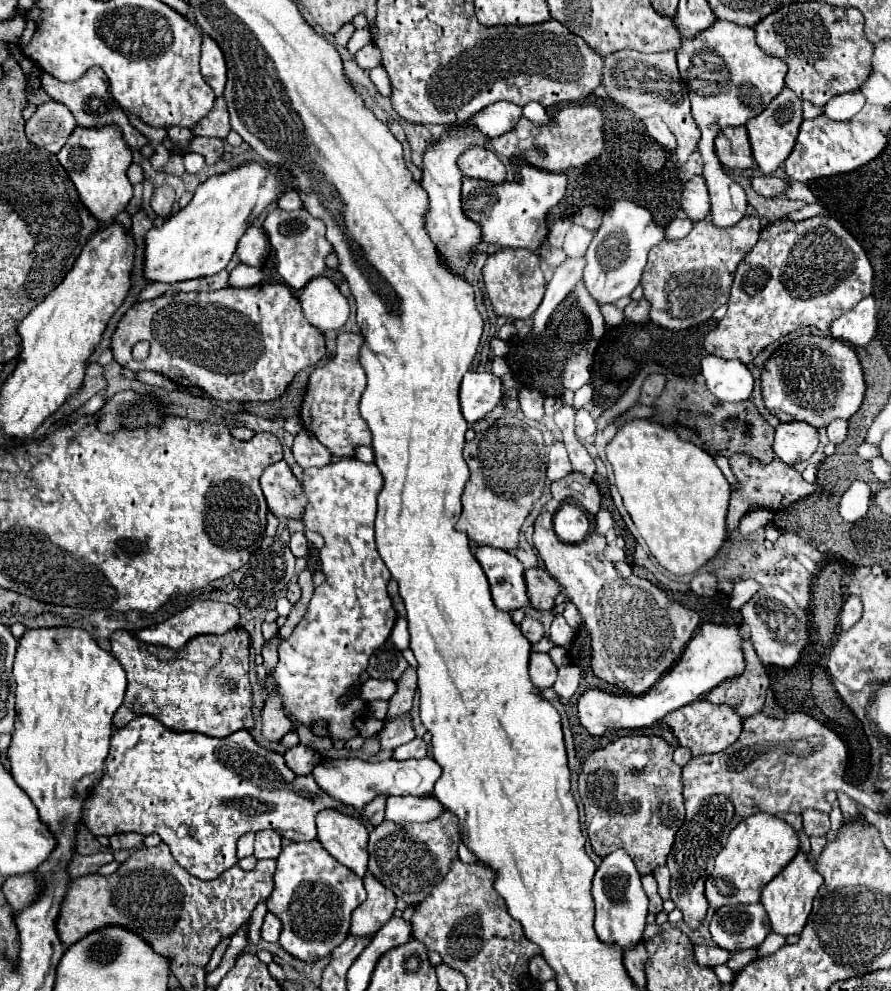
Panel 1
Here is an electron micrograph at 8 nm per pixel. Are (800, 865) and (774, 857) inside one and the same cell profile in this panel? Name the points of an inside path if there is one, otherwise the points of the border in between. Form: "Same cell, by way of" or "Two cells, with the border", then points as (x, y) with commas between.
Two cells, with the border (761, 902), (761, 894), (764, 887), (801, 850)

